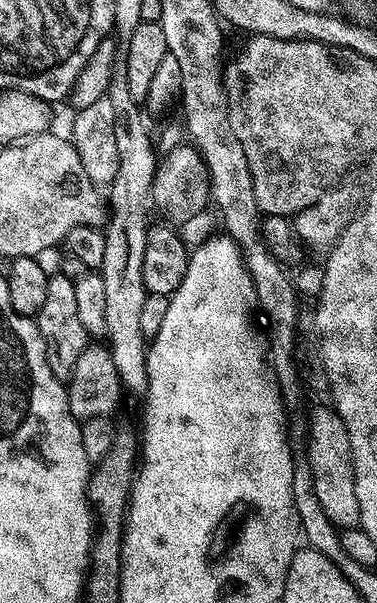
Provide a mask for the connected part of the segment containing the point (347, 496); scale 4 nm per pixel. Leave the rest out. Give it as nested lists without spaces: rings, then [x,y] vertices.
[[[317,406],[309,411],[310,445],[307,457],[310,459],[316,500],[320,500],[320,508],[324,508],[324,516],[339,531],[353,530],[360,523],[360,500],[356,500],[356,484],[354,483],[354,457],[352,444],[348,440],[348,428],[344,428],[344,420],[340,420],[338,411],[329,406]]]

